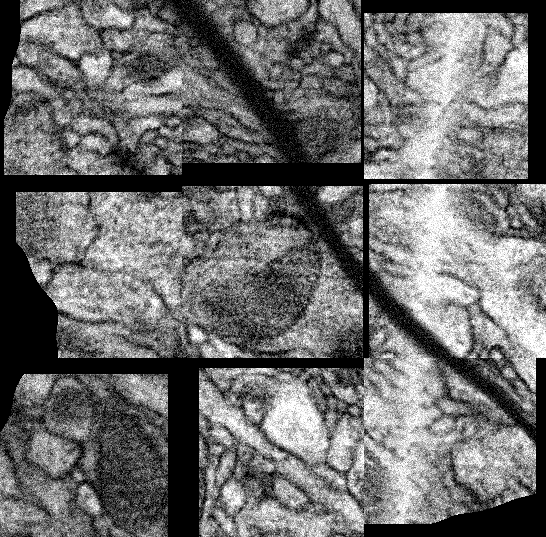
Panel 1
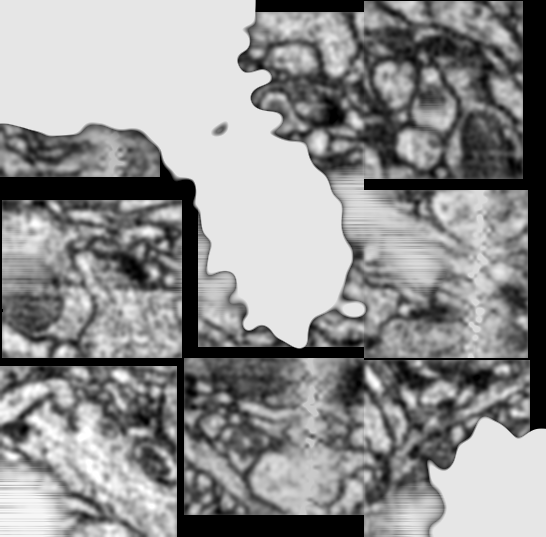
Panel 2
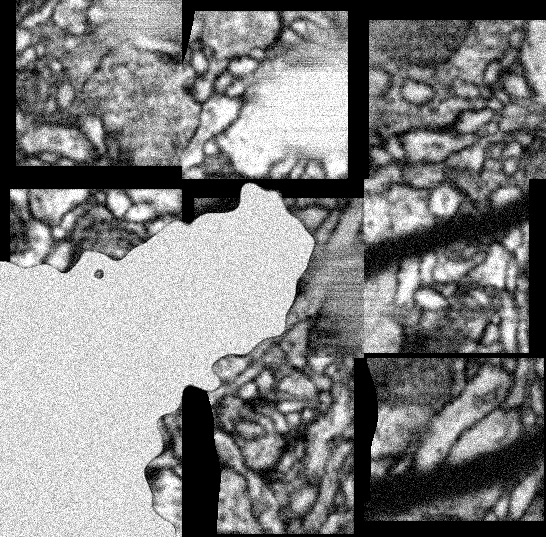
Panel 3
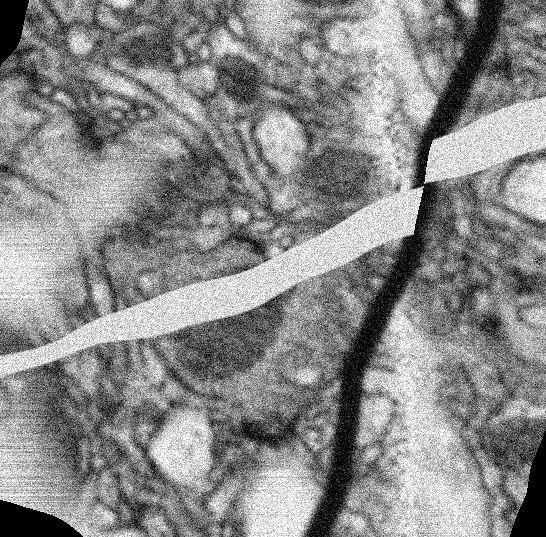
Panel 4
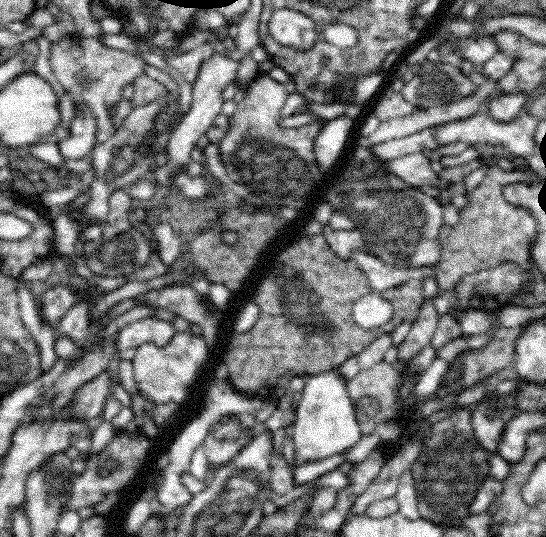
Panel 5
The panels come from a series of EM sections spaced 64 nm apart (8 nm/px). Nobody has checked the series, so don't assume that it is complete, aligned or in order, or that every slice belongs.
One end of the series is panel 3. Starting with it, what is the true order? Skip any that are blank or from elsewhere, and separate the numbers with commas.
3, 5, 4, 1, 2

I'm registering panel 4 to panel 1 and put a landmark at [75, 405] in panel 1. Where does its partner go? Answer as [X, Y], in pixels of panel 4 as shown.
[7, 338]

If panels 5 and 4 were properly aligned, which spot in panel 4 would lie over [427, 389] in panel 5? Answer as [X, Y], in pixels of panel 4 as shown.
[89, 367]

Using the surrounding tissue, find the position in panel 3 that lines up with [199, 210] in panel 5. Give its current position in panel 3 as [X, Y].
[97, 51]

